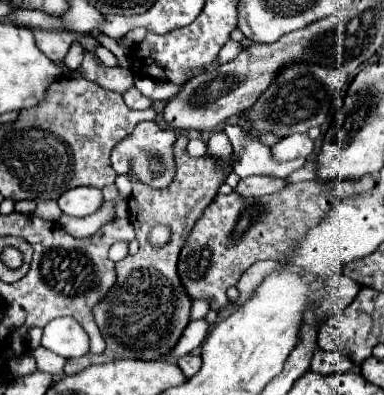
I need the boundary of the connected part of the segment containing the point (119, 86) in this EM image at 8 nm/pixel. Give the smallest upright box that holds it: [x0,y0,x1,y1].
[77,53,133,93]

